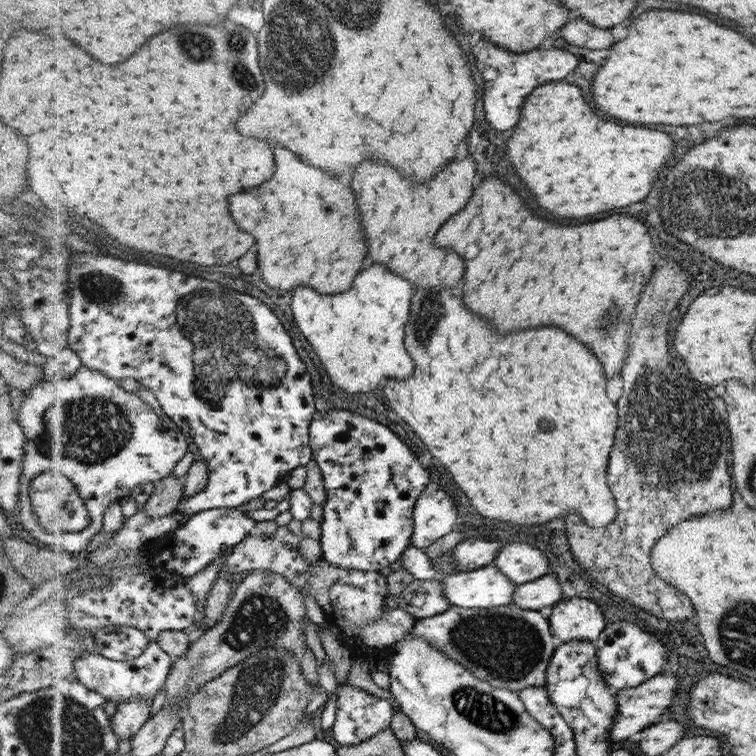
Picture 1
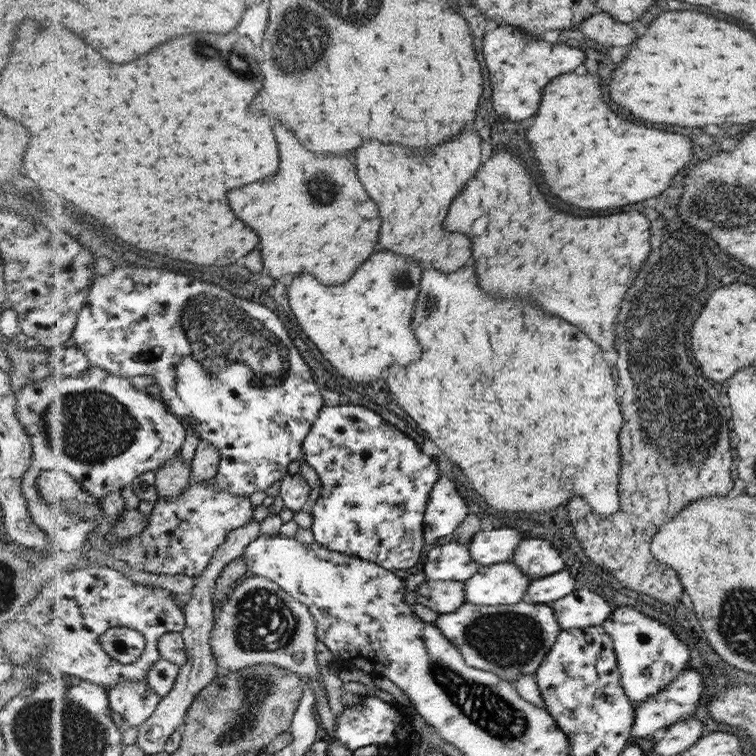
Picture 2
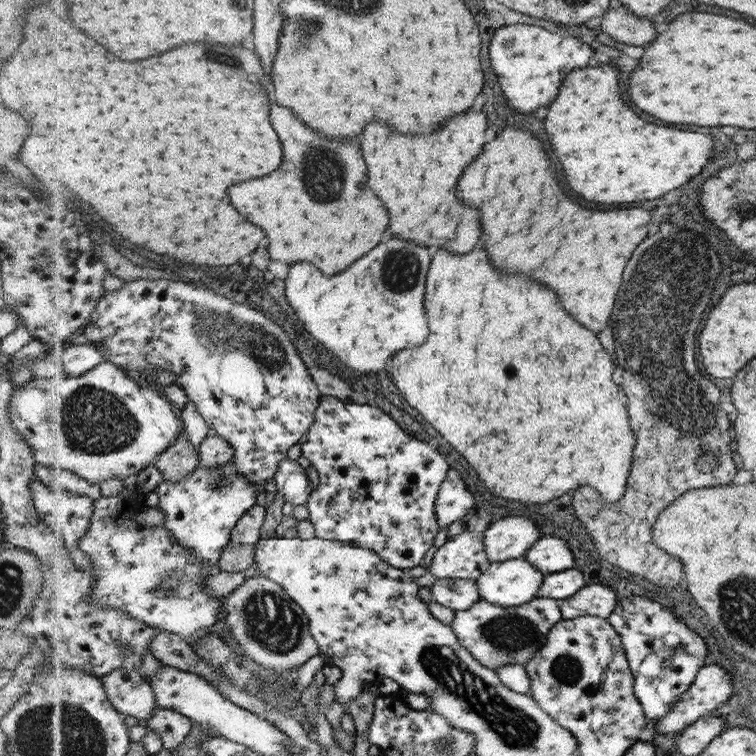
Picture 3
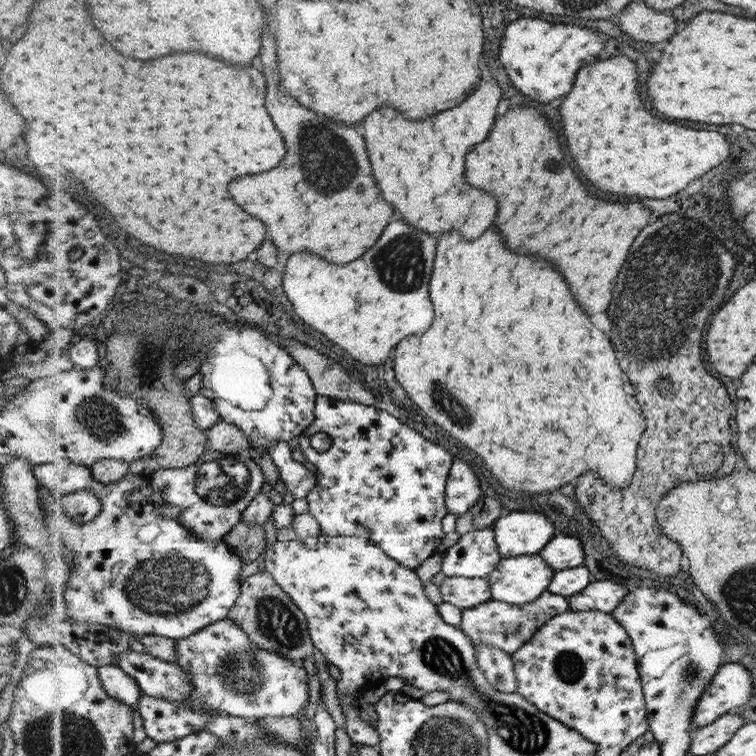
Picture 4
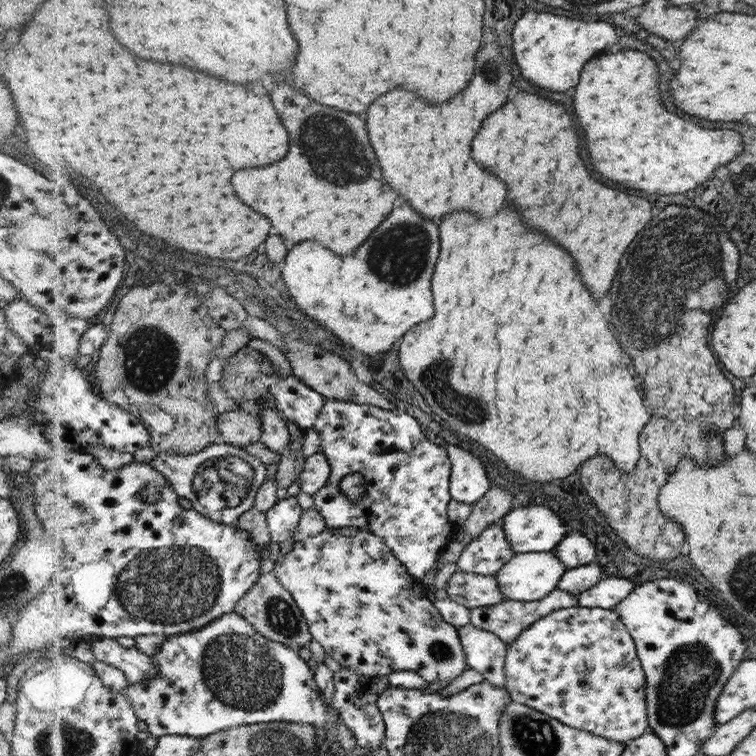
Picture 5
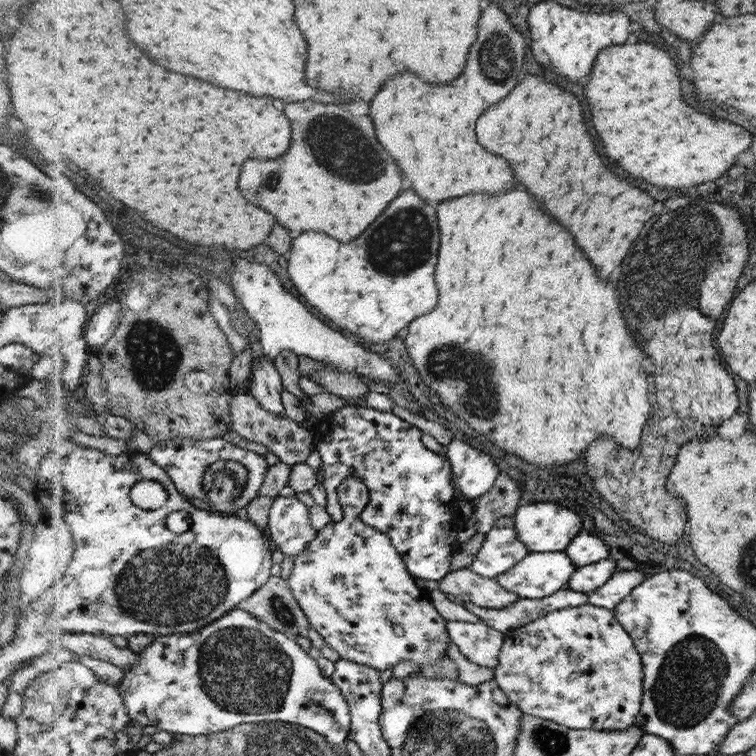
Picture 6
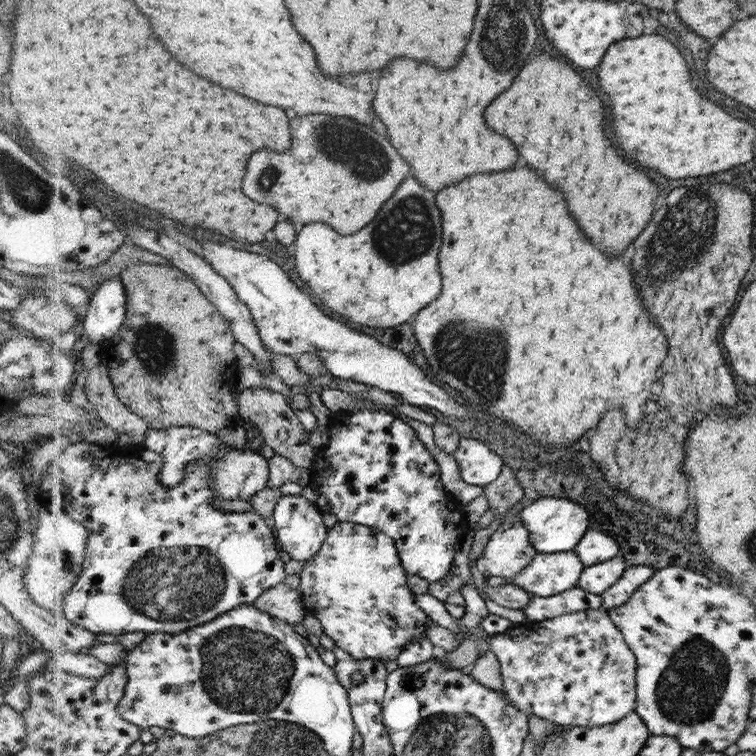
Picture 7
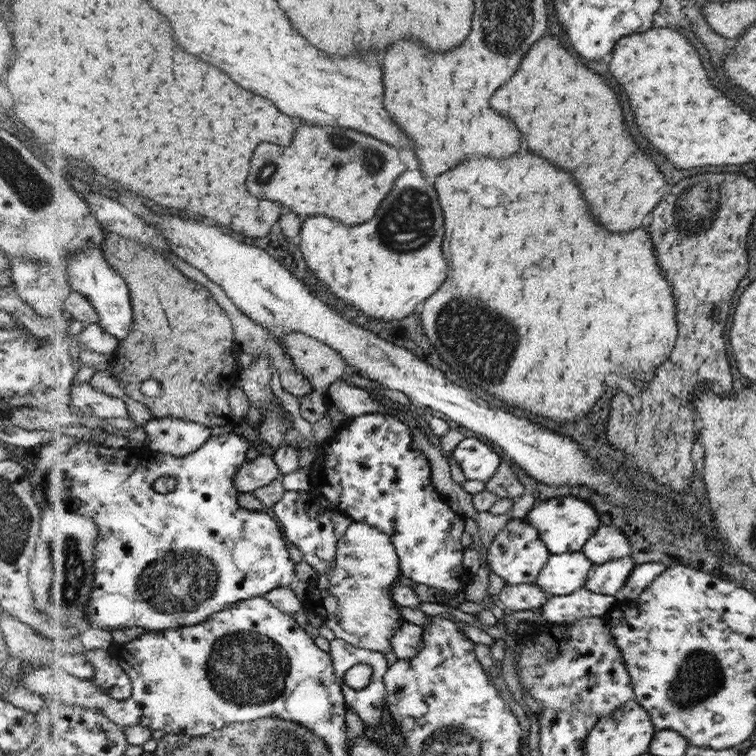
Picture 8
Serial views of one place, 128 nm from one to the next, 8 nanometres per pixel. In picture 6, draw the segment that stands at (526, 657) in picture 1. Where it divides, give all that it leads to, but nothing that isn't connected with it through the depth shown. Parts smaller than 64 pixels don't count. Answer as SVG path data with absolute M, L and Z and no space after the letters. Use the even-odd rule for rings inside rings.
M564 588L554 595L543 599L519 598L506 608L482 608L475 604L461 602L461 605L481 618L481 622L500 632L506 633L512 629L534 623L550 612L556 610L583 606L589 602L589 595Z

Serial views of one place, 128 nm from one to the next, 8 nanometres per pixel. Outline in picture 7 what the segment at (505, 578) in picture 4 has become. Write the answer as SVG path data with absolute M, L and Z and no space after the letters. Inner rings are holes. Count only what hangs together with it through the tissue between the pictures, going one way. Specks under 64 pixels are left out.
M574 551L537 553L522 572L518 572L514 578L500 578L500 576L491 576L486 578L486 583L491 587L498 587L504 583L514 583L523 588L527 593L534 597L548 597L560 594L578 586L579 579L585 569L583 561Z

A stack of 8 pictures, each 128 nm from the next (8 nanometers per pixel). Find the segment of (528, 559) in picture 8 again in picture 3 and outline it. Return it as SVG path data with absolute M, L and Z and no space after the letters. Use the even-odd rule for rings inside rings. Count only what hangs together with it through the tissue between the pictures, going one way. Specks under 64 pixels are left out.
M475 533L449 537L434 553L428 571L437 579L461 578L476 581L491 565L483 537L483 534Z

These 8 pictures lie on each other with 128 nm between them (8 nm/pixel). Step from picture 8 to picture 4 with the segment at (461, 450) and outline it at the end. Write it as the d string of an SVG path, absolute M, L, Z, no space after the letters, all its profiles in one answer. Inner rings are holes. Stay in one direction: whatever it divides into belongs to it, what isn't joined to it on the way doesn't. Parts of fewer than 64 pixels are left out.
M455 458L452 464L451 476L445 487L445 501L447 502L448 514L464 516L471 511L476 500L480 498L480 482L474 474L474 470L460 458Z

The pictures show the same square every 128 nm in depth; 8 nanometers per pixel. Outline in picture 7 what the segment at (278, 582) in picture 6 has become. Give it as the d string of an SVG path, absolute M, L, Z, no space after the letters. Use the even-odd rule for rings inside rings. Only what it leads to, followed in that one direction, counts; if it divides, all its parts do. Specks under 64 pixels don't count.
M285 583L266 591L254 604L264 612L272 613L293 625L301 622L308 614L300 589L290 588Z

